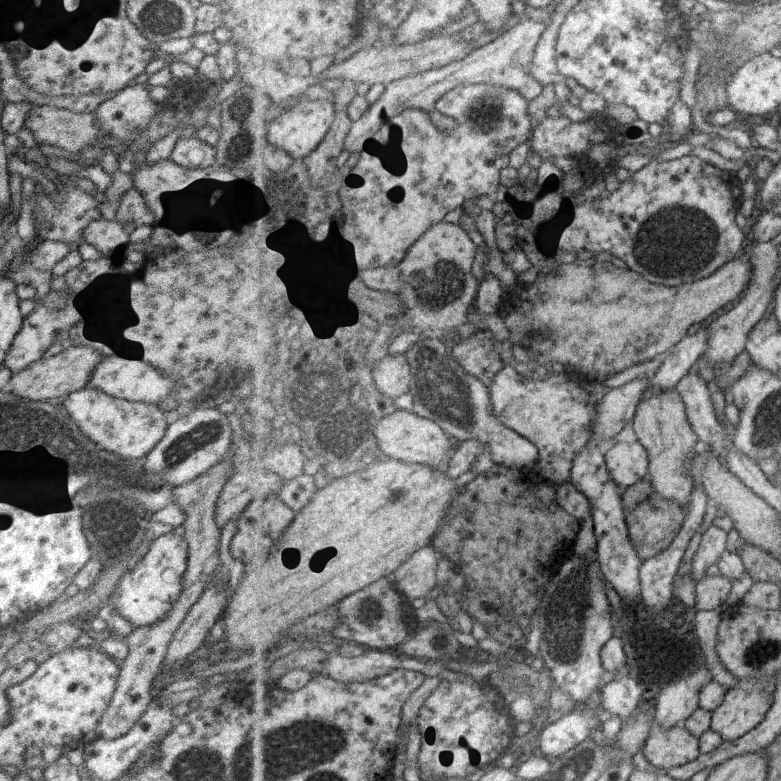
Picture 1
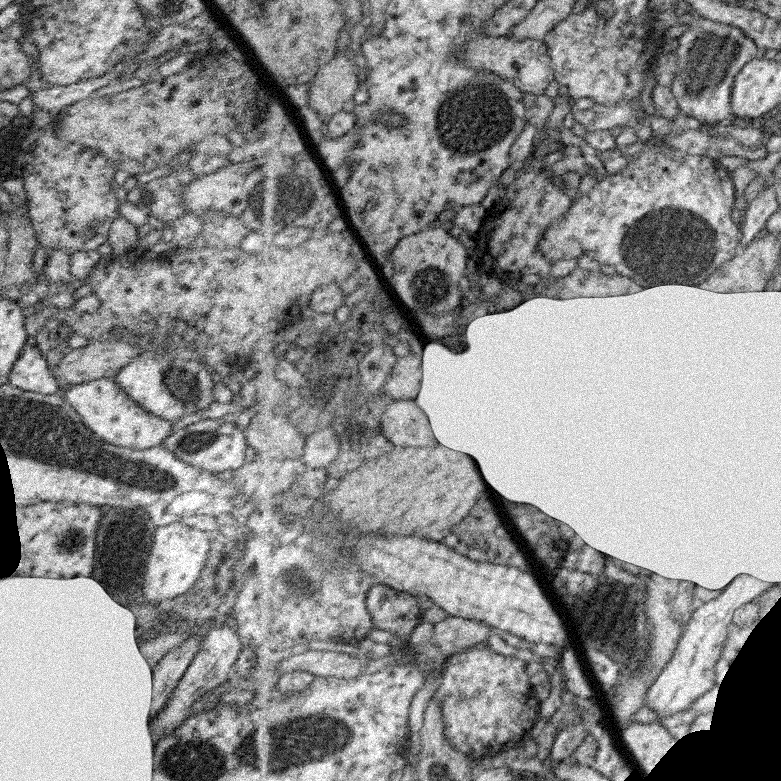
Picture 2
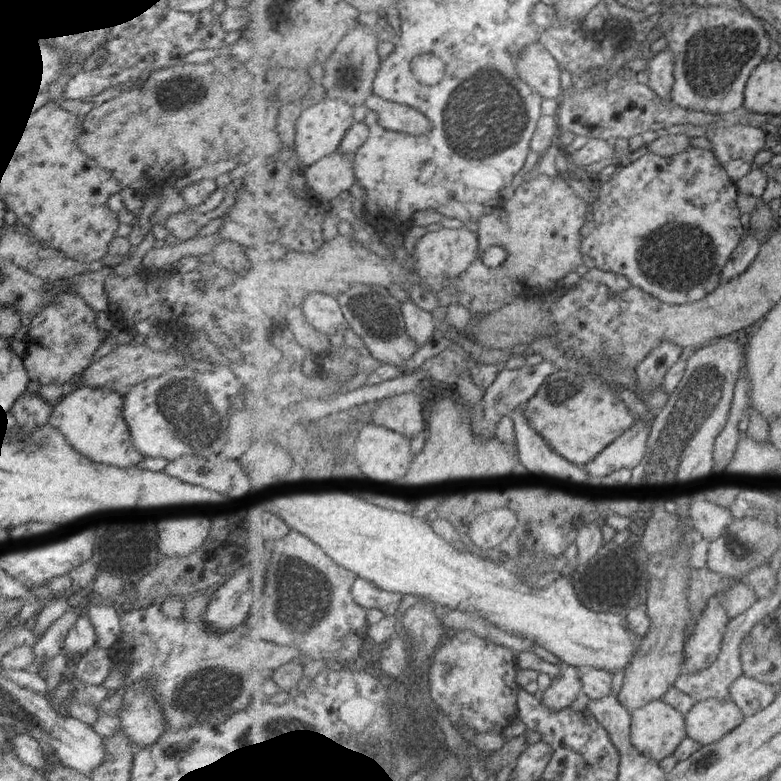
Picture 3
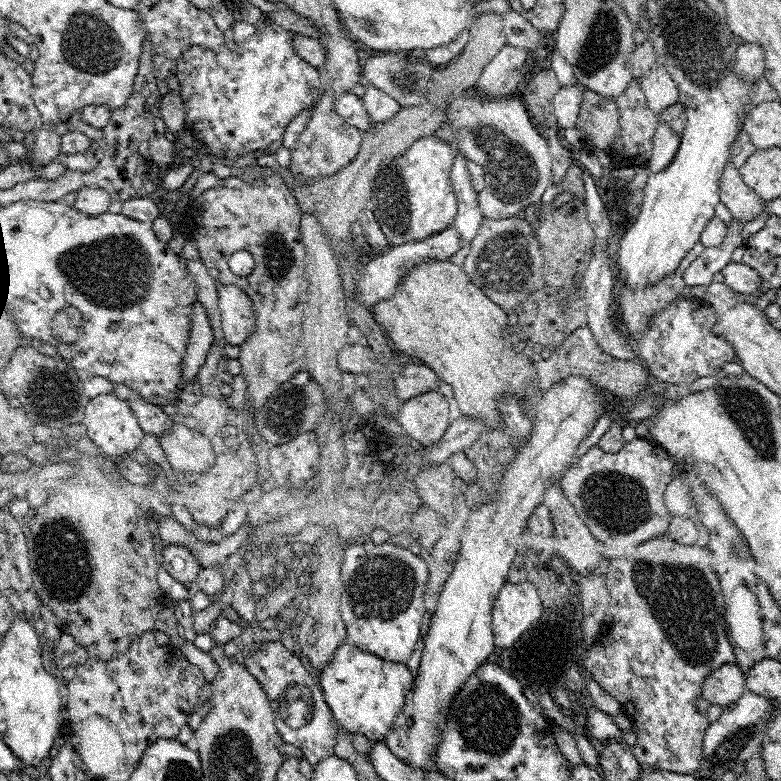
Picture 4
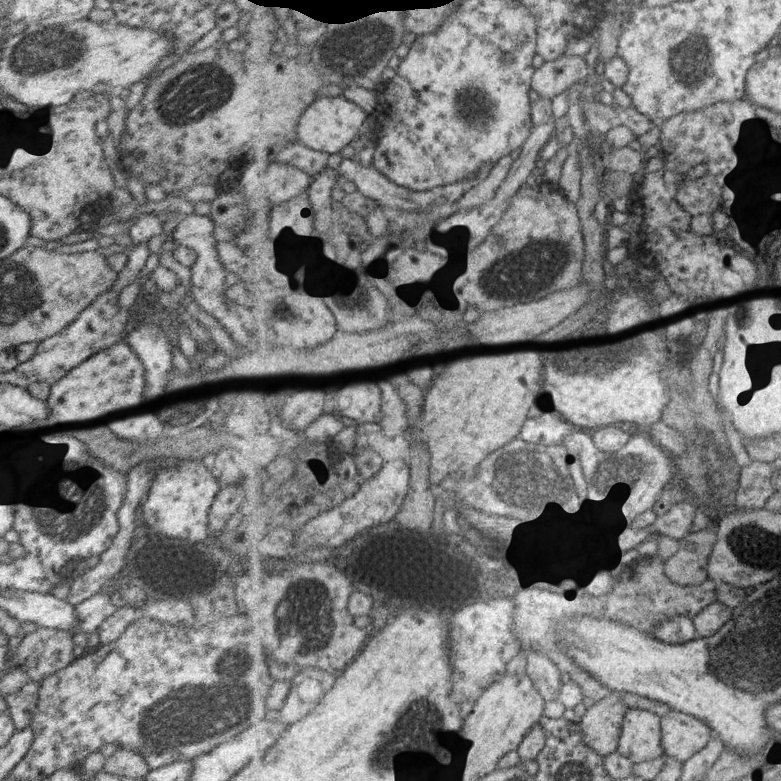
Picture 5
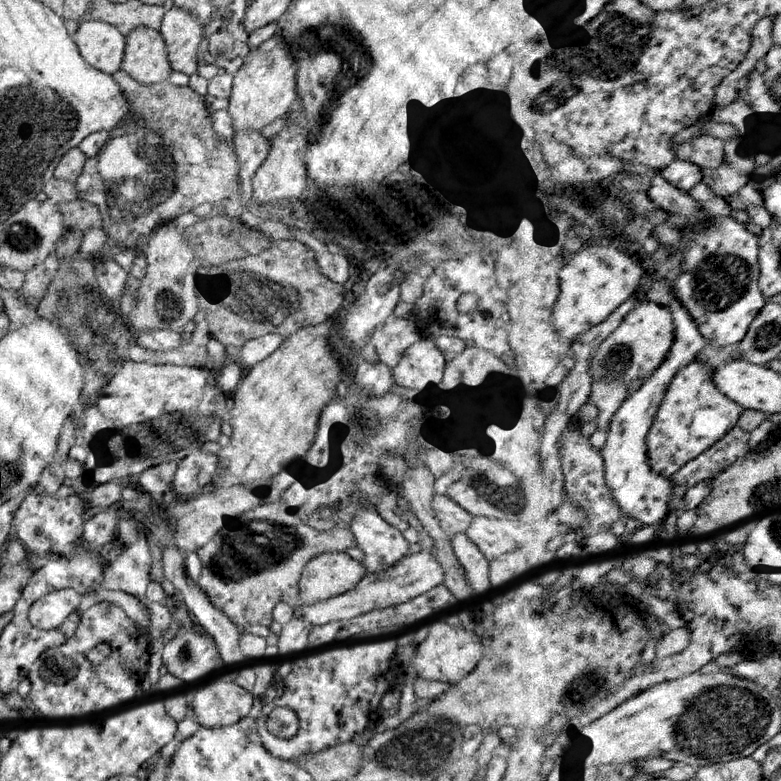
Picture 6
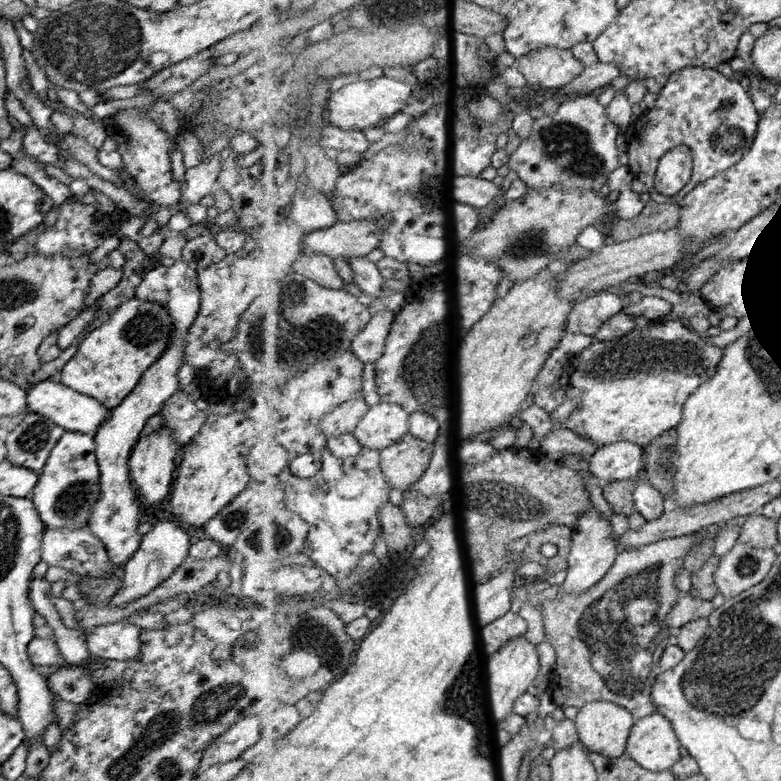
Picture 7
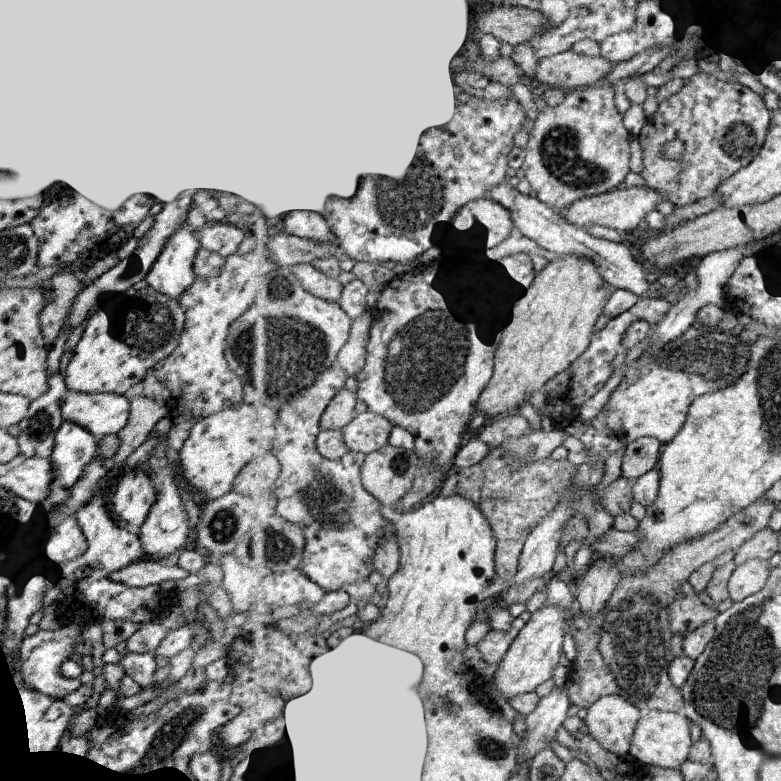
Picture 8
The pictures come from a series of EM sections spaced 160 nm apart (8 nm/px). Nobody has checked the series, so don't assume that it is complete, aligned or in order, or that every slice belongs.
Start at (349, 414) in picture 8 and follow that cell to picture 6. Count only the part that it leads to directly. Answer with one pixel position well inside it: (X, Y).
(471, 368)

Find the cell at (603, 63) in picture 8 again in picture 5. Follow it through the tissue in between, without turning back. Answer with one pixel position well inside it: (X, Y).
(554, 78)

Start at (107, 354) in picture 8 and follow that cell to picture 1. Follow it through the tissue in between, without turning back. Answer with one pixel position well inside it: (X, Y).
(129, 429)

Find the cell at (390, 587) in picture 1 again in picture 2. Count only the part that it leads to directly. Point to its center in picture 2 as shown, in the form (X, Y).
(398, 613)

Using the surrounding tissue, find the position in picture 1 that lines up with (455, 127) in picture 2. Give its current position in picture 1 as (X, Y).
(465, 121)

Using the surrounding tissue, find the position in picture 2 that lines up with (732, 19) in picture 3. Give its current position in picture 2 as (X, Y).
(726, 19)

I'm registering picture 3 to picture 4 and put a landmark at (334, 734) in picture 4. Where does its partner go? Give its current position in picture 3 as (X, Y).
(44, 388)

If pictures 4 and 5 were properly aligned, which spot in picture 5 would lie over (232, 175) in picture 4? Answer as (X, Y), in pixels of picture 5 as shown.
(589, 223)

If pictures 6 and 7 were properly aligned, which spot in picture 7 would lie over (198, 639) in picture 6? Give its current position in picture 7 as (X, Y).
(579, 163)

